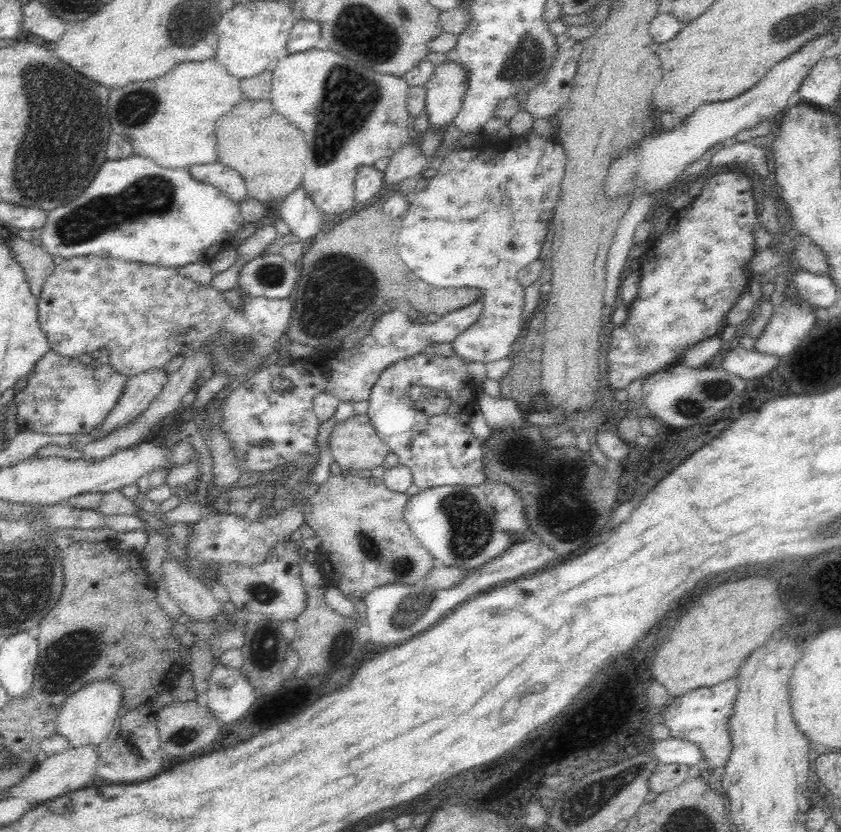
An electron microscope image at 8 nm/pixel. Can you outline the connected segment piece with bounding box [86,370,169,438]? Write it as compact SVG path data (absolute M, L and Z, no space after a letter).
M150 370L138 376L127 378L125 390L120 394L117 404L107 418L96 428L92 428L88 436L100 438L112 430L134 421L151 402L160 394L168 382L169 376L164 370Z

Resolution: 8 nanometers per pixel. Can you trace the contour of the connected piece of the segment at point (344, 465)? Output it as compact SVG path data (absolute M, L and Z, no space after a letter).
M354 414L344 422L336 423L329 434L327 445L330 453L343 473L355 473L357 471L372 470L382 467L382 460L391 452L386 443L378 436L376 429L371 426L370 418L366 415Z

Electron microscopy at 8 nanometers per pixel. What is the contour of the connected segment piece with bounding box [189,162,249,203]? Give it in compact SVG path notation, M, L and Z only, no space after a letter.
M220 162L214 164L194 164L190 166L190 172L194 180L216 187L235 203L246 200L246 182L242 175L233 168L226 168Z

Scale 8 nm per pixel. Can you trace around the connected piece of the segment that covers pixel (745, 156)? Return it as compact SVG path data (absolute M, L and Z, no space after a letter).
M751 141L749 142L734 142L731 146L723 146L714 154L711 159L711 169L715 171L718 168L734 168L739 164L748 164L756 170L760 176L768 175L768 167L771 165L770 161L766 161L766 156L770 154L769 149L758 148L754 146Z

